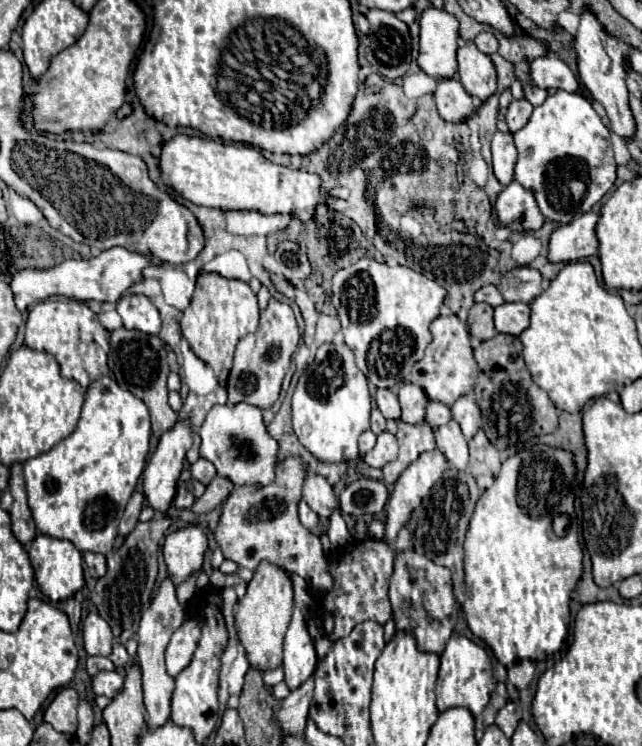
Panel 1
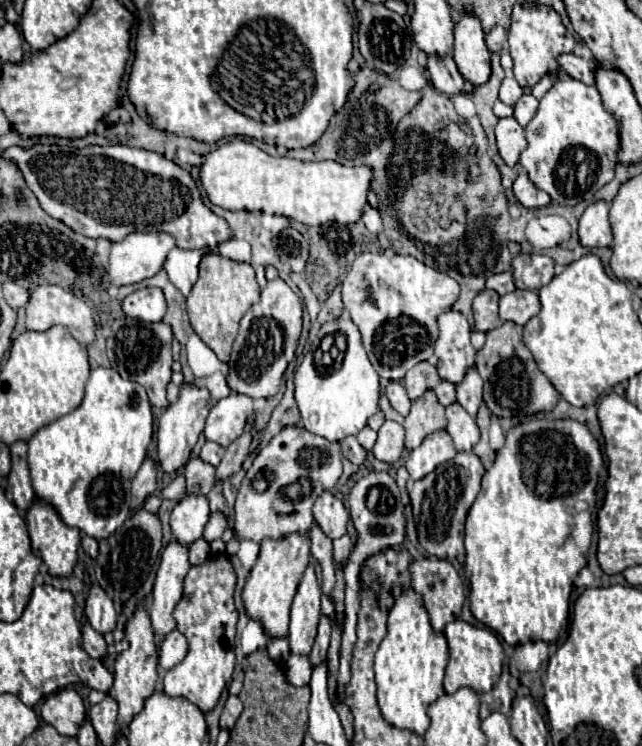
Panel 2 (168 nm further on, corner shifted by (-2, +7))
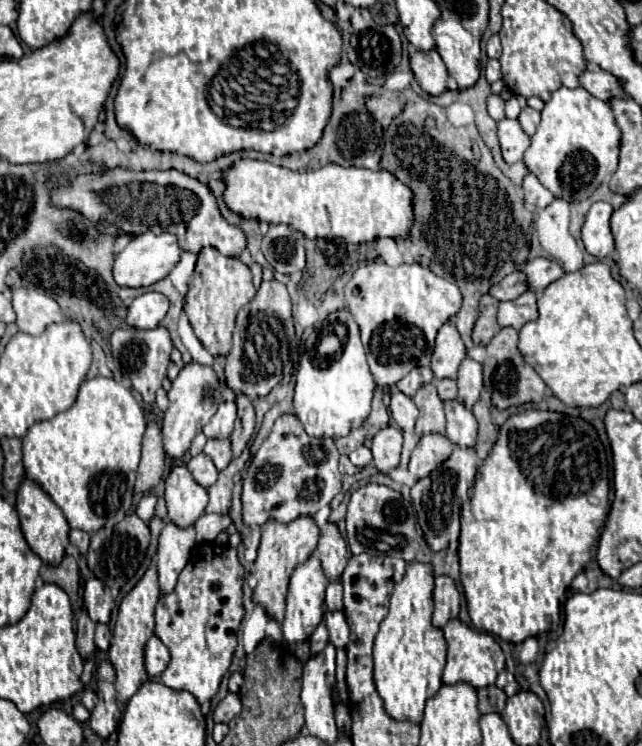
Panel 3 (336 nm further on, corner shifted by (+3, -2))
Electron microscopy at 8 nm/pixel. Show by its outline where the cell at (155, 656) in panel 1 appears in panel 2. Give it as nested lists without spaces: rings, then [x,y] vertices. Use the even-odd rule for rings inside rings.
[[[171,540],[161,554],[161,564],[153,586],[151,622],[157,640],[163,640],[175,628],[173,608],[177,606],[177,600],[181,600],[181,584],[189,568],[191,564],[187,546],[179,544],[177,540]]]

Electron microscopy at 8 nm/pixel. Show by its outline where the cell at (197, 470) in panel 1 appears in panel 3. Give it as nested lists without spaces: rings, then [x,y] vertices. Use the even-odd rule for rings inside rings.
[[[208,439],[206,447],[204,447],[204,455],[212,459],[212,463],[216,465],[218,471],[226,469],[228,463],[232,461],[232,451],[230,451],[230,441],[228,439]]]

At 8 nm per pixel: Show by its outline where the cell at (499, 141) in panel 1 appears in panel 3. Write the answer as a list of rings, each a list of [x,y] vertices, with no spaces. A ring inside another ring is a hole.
[[[502,119],[498,123],[498,141],[506,163],[522,161],[522,155],[530,145],[530,137],[522,131],[520,123],[514,119]]]

